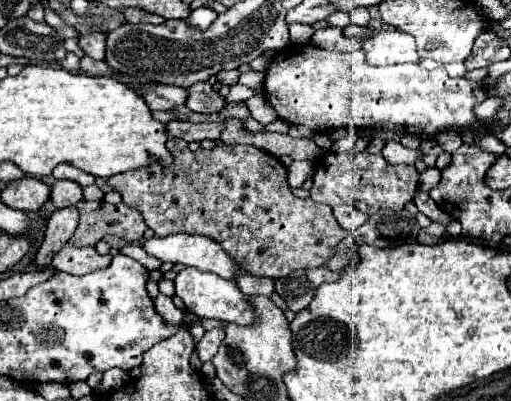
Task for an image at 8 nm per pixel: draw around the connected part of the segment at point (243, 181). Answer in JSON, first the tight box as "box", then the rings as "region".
{"box":[107,138,349,280],"region":[[[169,138],[169,152],[173,164],[163,168],[153,164],[147,168],[129,170],[109,178],[107,182],[113,190],[121,192],[123,202],[137,208],[145,224],[157,236],[171,236],[179,232],[203,234],[219,242],[229,256],[239,260],[243,270],[253,276],[269,276],[273,280],[287,276],[297,268],[319,268],[335,254],[337,244],[343,242],[349,234],[335,220],[331,206],[317,204],[311,198],[297,198],[291,194],[287,184],[287,168],[273,154],[245,144],[215,144],[211,150],[189,150],[187,142],[181,138]]]}

